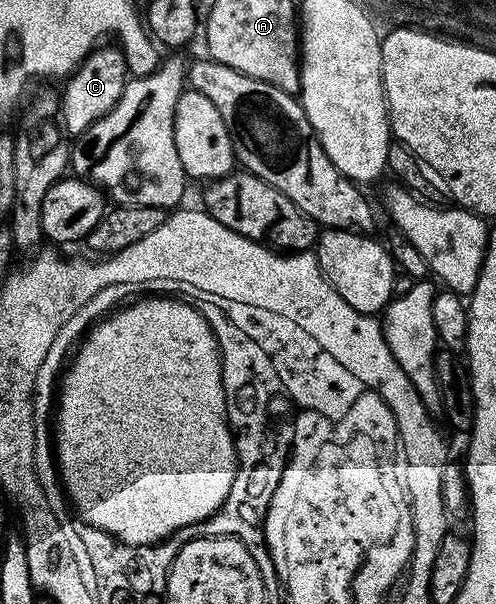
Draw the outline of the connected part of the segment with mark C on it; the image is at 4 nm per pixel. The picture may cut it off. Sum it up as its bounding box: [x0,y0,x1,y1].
[60,45,128,136]

